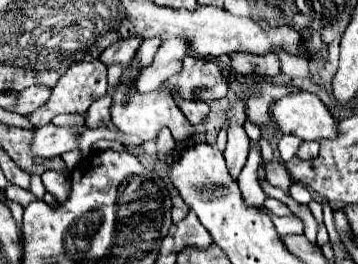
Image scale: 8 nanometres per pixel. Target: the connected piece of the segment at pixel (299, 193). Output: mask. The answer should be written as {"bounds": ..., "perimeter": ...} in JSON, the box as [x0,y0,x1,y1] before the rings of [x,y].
{"bounds":[290,184,312,204],"perimeter":[[[292,184],[292,186],[290,186],[290,196],[292,196],[296,202],[300,202],[300,204],[308,204],[308,202],[312,200],[310,190],[304,188],[304,186],[300,186],[300,184]]]}

